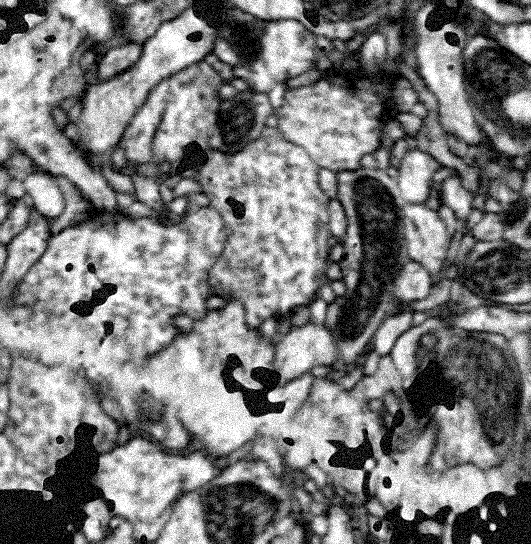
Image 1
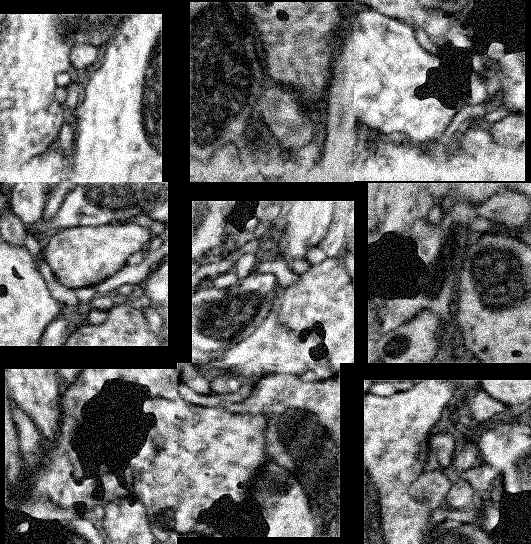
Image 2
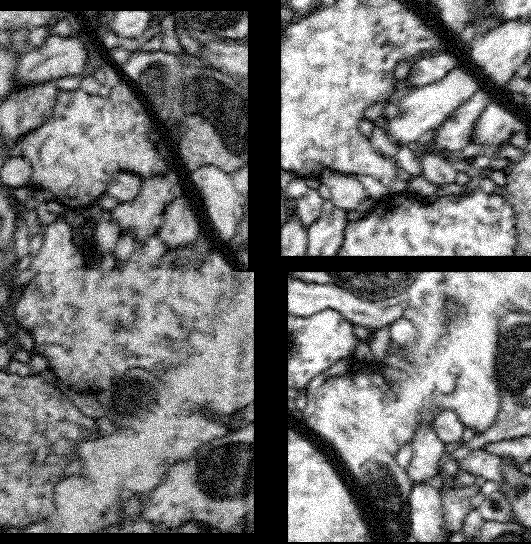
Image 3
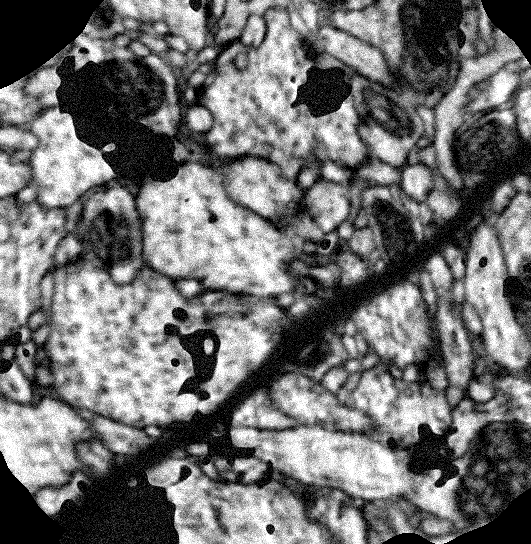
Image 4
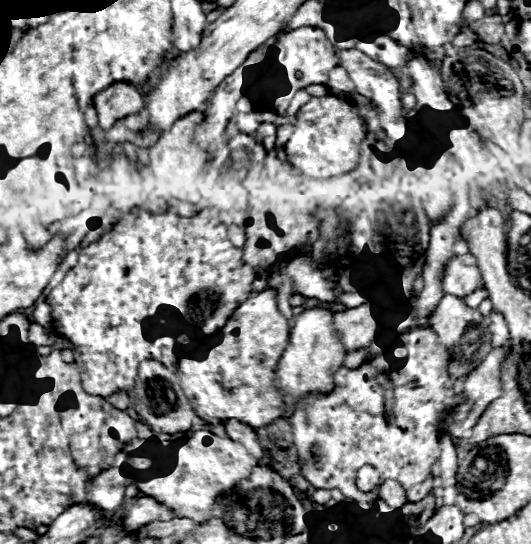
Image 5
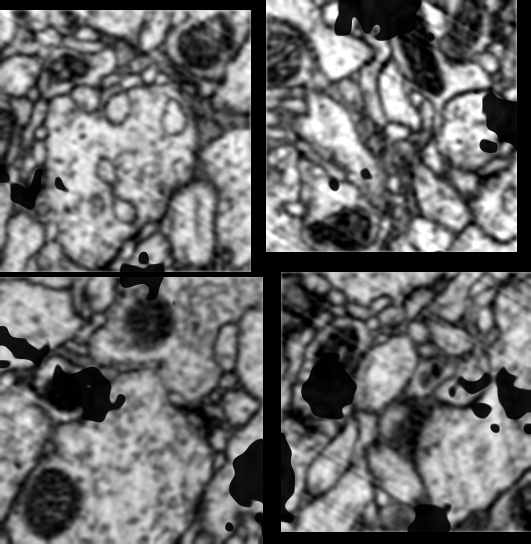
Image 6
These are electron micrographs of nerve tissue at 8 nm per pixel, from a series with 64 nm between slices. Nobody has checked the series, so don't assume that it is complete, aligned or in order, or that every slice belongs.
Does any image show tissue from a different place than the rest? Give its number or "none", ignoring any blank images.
2

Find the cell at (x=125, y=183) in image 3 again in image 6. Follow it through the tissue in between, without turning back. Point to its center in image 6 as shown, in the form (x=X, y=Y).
(x=87, y=98)

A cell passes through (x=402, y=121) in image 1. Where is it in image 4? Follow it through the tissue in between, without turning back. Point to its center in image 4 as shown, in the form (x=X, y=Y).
(x=507, y=345)

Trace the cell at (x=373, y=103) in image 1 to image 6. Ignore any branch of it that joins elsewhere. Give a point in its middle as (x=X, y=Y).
(x=473, y=124)

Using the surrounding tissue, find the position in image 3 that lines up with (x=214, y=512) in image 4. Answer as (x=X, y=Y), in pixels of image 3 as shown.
(x=375, y=42)

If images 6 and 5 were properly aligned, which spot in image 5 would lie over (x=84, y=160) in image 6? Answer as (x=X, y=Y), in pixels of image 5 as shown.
(x=408, y=435)

